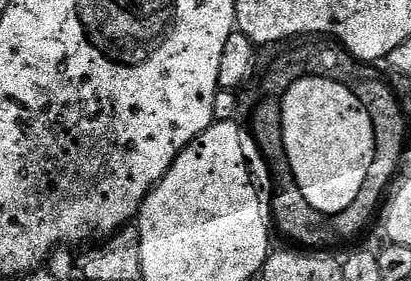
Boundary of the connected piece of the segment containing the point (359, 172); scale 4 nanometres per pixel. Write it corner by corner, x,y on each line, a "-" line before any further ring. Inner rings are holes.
322,75
296,78
300,79
289,85
278,106
278,139
282,144
282,154
308,204
327,215
337,215
353,203
362,189
362,181
366,181
366,169
370,169
370,161
374,161
374,129
353,88

